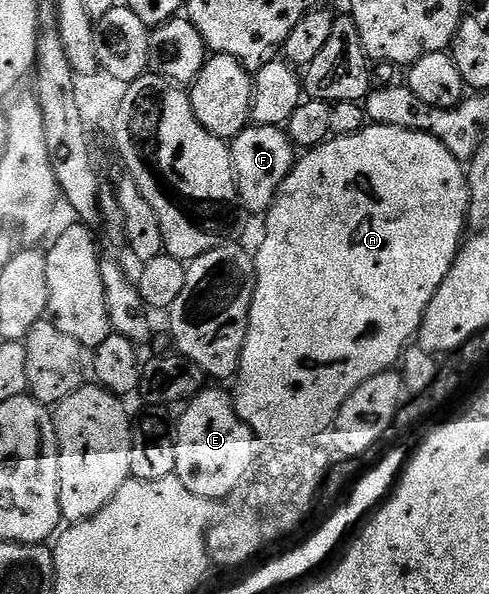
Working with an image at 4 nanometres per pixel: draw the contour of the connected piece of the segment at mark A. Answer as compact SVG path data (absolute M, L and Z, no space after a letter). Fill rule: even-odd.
M375 123L367 125L361 131L352 133L351 135L340 135L337 137L327 138L326 142L316 148L307 150L306 155L295 162L294 168L288 173L288 177L280 185L278 195L274 199L274 203L269 209L266 219L266 236L262 239L258 251L254 255L254 300L250 306L250 320L246 326L246 340L244 341L244 349L242 350L242 359L238 362L238 373L236 382L233 384L232 398L234 407L238 411L238 416L244 420L249 427L252 428L254 434L259 440L266 441L271 439L272 442L278 443L274 445L289 445L291 443L301 443L310 441L315 438L317 431L322 431L331 426L334 420L338 418L338 410L344 405L344 401L348 401L348 397L360 385L364 385L364 381L368 381L372 377L376 377L381 371L391 370L395 365L394 362L403 358L404 352L407 350L406 342L413 340L418 333L418 327L422 323L424 313L428 309L428 305L432 301L432 297L436 297L436 289L440 289L440 285L444 281L444 277L448 277L448 269L452 269L454 258L457 257L459 250L464 242L464 234L468 224L466 222L466 214L468 213L468 205L470 204L470 194L468 193L468 181L466 180L466 168L454 154L448 149L444 149L444 145L440 141L436 141L436 137L432 137L428 131L409 131L408 129L400 129L399 127L389 127L388 125L380 125Z

